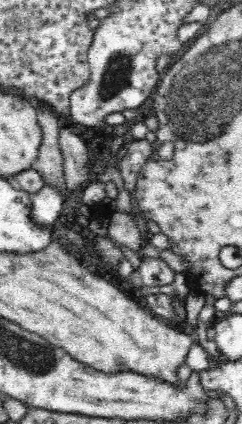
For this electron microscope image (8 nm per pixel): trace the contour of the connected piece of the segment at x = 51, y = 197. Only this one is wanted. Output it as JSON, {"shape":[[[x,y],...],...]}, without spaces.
{"shape":[[[45,184],[41,190],[29,194],[29,197],[32,199],[30,217],[38,227],[53,225],[58,220],[62,212],[64,197],[57,188]]]}

